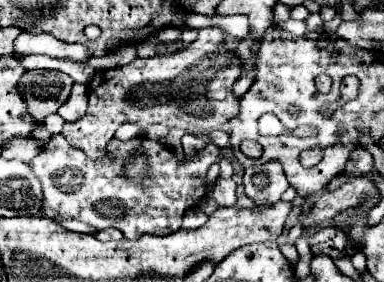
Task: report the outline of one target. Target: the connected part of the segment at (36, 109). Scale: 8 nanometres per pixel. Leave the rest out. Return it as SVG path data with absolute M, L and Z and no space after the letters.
M56 93L56 97L38 97L38 95L30 95L26 97L26 105L28 105L28 113L32 113L32 117L36 117L36 121L44 123L44 117L58 111L60 105L60 93Z

